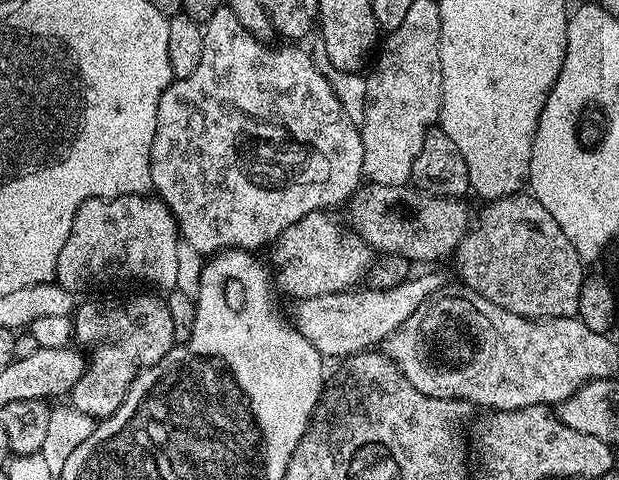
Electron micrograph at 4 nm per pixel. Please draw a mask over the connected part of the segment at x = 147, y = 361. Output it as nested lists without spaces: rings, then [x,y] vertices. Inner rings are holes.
[[[145,294],[149,295],[133,295],[130,299],[115,304],[110,311],[105,307],[78,306],[71,316],[73,339],[81,342],[82,348],[94,347],[93,356],[90,354],[85,364],[83,377],[79,377],[79,381],[72,389],[71,406],[79,413],[87,414],[96,421],[111,417],[111,413],[115,413],[115,409],[123,405],[131,385],[137,380],[138,373],[163,361],[163,357],[167,357],[167,353],[175,345],[175,325],[171,321],[171,309],[168,302],[162,296],[161,299],[157,296],[160,294]]]

